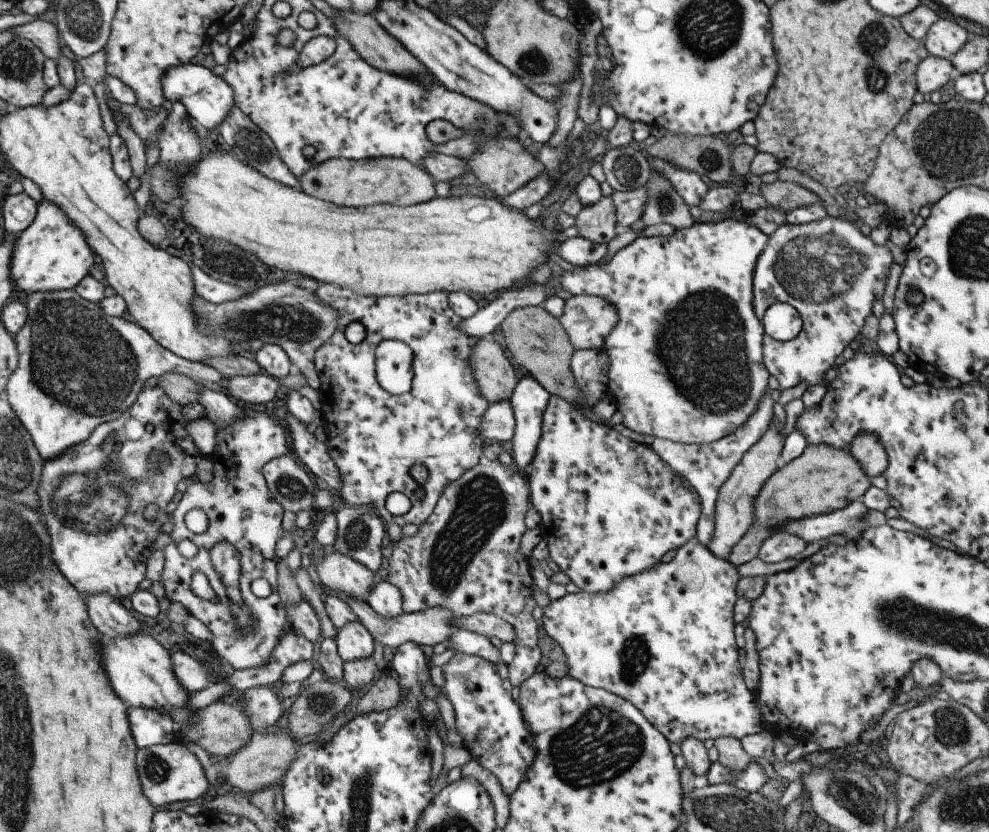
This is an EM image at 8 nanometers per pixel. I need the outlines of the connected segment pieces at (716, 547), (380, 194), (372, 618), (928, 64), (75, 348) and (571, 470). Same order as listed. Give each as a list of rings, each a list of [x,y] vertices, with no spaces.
[[[773,414],[771,422],[763,434],[750,446],[743,456],[735,463],[725,482],[719,487],[714,502],[714,530],[712,539],[707,543],[707,550],[720,559],[727,558],[731,547],[737,544],[752,524],[754,500],[763,483],[780,467],[778,456],[784,443],[784,437],[779,433],[783,423],[777,421]]]
[[[379,157],[372,159],[331,159],[306,170],[299,178],[299,190],[339,204],[353,208],[397,200],[399,204],[415,204],[435,197],[434,181],[423,168],[411,164],[405,159]]]
[[[326,587],[325,590],[325,593],[328,595],[336,596],[342,601],[345,601],[348,604],[348,607],[355,613],[358,622],[367,629],[367,632],[371,635],[374,642],[379,643],[381,646],[397,648],[405,641],[411,641],[422,646],[425,650],[428,650],[438,642],[447,641],[448,636],[457,629],[450,623],[452,619],[456,618],[456,615],[444,608],[425,609],[418,613],[401,613],[398,617],[386,619],[380,614],[377,614],[365,602],[347,598],[345,595],[341,595],[335,591],[329,591]]]
[[[927,55],[916,66],[914,79],[916,80],[916,90],[922,95],[925,92],[939,90],[943,84],[949,82],[949,78],[956,75],[956,70],[947,59]]]
[[[74,290],[35,291],[26,295],[29,316],[21,332],[16,334],[19,368],[10,378],[7,395],[14,411],[31,433],[31,442],[43,461],[65,453],[85,441],[96,426],[123,414],[134,403],[143,382],[153,376],[177,373],[208,386],[224,386],[225,379],[216,370],[173,354],[155,342],[137,323],[107,316],[98,304],[87,301]]]
[[[550,395],[540,424],[540,437],[537,441],[531,460],[523,469],[525,482],[528,484],[529,504],[540,513],[539,531],[548,550],[548,558],[555,562],[557,568],[569,577],[575,586],[588,593],[604,593],[610,591],[624,578],[636,575],[641,571],[660,564],[659,559],[669,550],[677,550],[683,543],[696,535],[696,524],[700,517],[699,497],[683,487],[681,481],[670,466],[667,466],[655,451],[647,445],[642,445],[622,436],[606,422],[594,422],[581,415],[575,404],[564,401],[557,395]]]

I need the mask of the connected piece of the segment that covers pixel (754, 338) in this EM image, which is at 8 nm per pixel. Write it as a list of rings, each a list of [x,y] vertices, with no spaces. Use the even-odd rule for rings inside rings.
[[[724,218],[717,221],[696,222],[687,228],[675,229],[671,235],[656,236],[656,237],[636,237],[631,243],[620,248],[614,256],[601,266],[596,264],[580,267],[574,272],[563,271],[563,275],[558,280],[548,279],[545,285],[537,283],[529,283],[527,286],[513,286],[495,299],[489,301],[485,306],[479,307],[478,311],[471,315],[468,319],[460,324],[458,329],[461,329],[466,337],[489,337],[496,326],[499,326],[503,319],[509,314],[509,311],[517,307],[525,307],[526,305],[541,304],[544,295],[547,295],[547,288],[562,288],[571,290],[575,295],[595,295],[607,299],[615,306],[618,321],[602,342],[601,350],[607,353],[608,356],[608,390],[607,396],[613,401],[616,410],[619,410],[623,415],[622,424],[641,434],[649,434],[660,439],[667,439],[678,443],[688,445],[702,445],[703,443],[712,443],[718,441],[724,436],[734,433],[739,427],[743,426],[744,422],[757,411],[760,400],[764,397],[767,388],[767,377],[770,375],[763,364],[761,339],[764,336],[760,320],[755,316],[752,307],[752,272],[755,261],[759,253],[766,245],[768,236],[761,232],[757,227],[748,224],[743,220],[733,218]]]

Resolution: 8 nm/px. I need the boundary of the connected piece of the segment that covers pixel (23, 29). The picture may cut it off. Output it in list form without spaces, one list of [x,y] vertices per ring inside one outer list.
[[[35,20],[19,27],[11,28],[20,38],[29,39],[43,54],[45,59],[55,62],[62,56],[59,38],[53,22]]]

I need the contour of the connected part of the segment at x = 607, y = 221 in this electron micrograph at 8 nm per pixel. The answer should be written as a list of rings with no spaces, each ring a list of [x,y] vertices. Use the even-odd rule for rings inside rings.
[[[609,195],[602,196],[595,204],[582,207],[575,216],[574,227],[579,237],[593,244],[606,245],[619,231],[615,217],[612,198]]]

